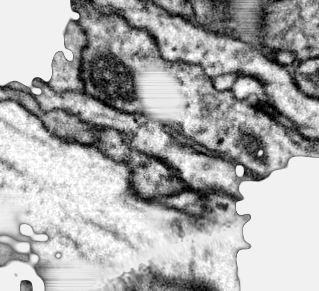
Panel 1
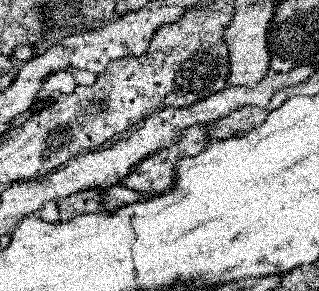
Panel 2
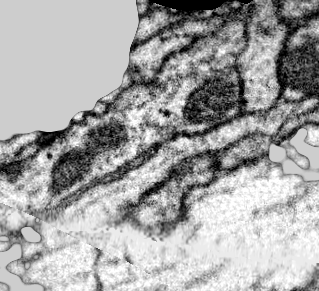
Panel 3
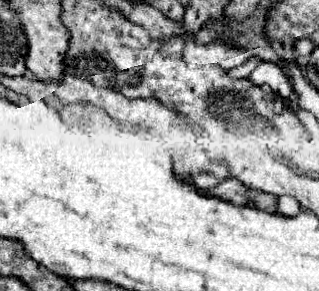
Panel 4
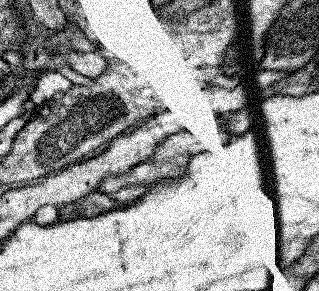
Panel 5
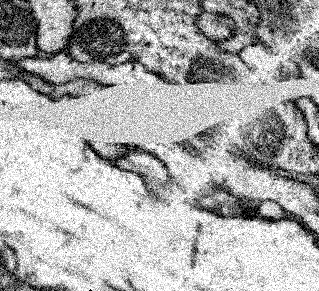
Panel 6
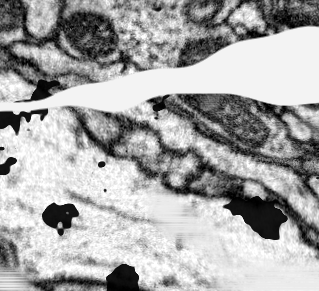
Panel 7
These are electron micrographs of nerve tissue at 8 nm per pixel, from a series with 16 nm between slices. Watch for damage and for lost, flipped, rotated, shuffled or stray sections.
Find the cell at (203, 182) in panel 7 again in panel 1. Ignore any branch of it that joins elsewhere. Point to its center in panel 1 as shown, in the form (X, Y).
(189, 201)

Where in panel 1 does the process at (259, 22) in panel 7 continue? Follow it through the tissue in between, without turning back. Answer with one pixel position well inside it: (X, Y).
(245, 86)

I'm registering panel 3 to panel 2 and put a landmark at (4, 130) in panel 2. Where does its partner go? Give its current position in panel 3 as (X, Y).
(15, 161)

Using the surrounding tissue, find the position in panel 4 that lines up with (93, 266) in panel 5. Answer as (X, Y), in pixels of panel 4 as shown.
(244, 256)

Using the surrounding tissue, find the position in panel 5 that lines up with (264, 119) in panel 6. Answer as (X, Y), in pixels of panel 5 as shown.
(55, 136)

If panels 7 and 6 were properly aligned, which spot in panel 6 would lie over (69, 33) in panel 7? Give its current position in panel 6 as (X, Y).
(80, 40)

